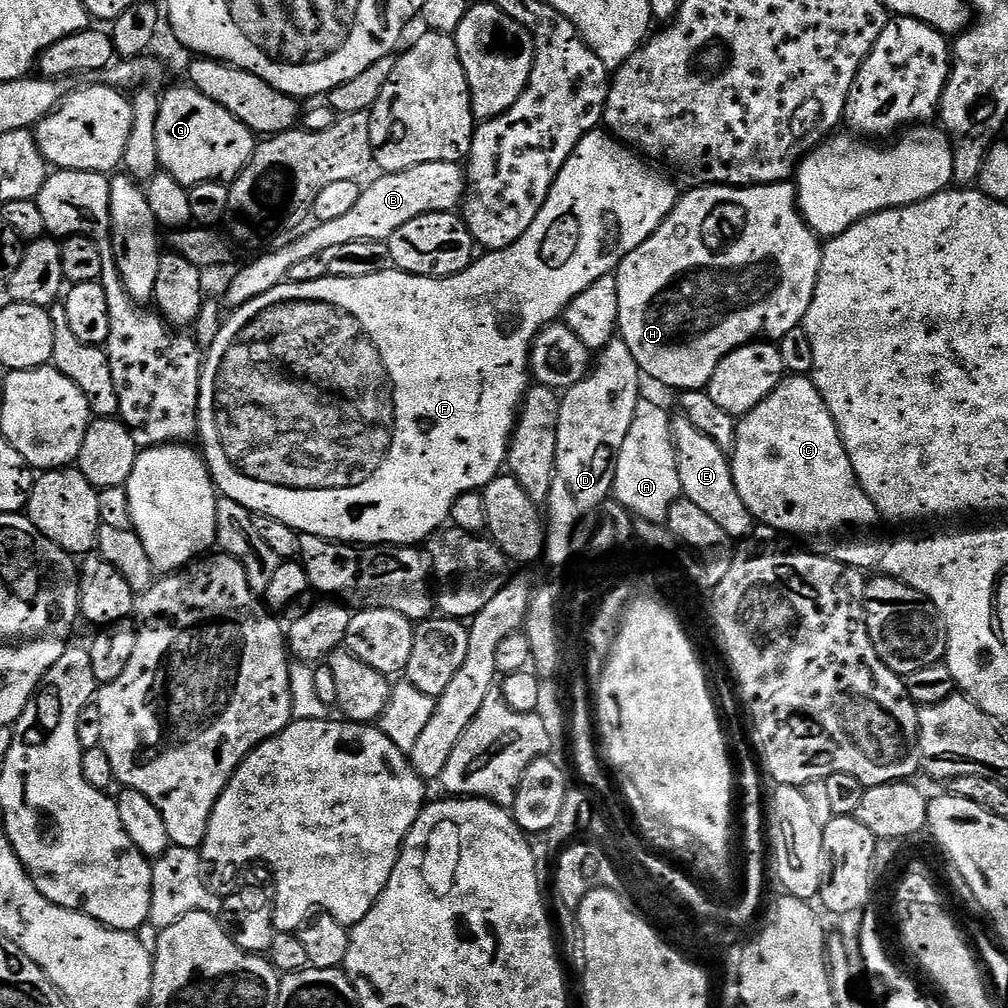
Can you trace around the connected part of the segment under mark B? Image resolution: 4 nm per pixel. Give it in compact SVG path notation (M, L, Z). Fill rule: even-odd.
M426 162L422 166L414 166L405 172L389 172L387 174L377 175L377 180L369 188L365 187L361 191L358 202L347 214L341 214L339 218L333 218L331 222L319 222L309 232L301 231L297 240L292 240L289 244L281 246L277 252L268 252L265 256L260 256L257 260L252 260L232 281L228 284L228 293L222 297L223 303L229 304L229 309L240 308L246 302L266 294L266 290L274 290L279 284L288 280L290 270L298 262L306 258L320 257L326 250L331 250L334 246L343 246L346 242L366 242L367 240L388 241L390 234L398 230L398 226L406 226L410 218L418 218L422 214L431 212L451 212L461 207L464 190L466 187L466 172L459 163L450 162Z

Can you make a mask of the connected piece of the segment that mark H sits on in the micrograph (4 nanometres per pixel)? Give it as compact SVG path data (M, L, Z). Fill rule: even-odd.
M792 182L782 184L753 184L751 186L729 186L727 184L709 184L692 186L688 193L681 195L672 208L672 213L664 219L616 269L614 275L618 282L618 329L619 339L630 346L630 354L634 354L634 362L641 373L668 388L681 388L684 392L696 392L707 389L710 378L718 366L718 362L735 348L767 338L779 342L790 330L801 327L806 310L810 310L810 302L814 298L814 286L818 282L818 270L822 262L822 240L812 231L812 227L804 221L800 213L800 205L796 202L796 185Z

